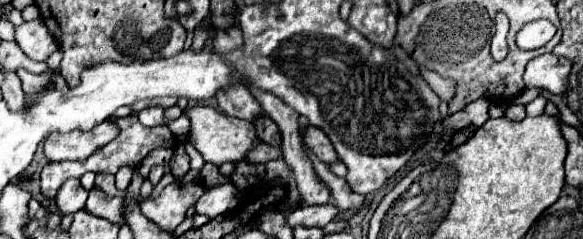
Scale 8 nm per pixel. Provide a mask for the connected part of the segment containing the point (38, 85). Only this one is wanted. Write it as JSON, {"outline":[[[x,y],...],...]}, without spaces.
{"outline":[[[20,67],[20,69],[16,71],[16,75],[22,79],[24,93],[26,93],[26,97],[30,99],[30,97],[42,93],[42,91],[50,85],[50,75],[52,75],[52,71],[48,71],[48,73],[44,73],[44,75],[32,75],[32,73],[28,73],[26,69]]]}

